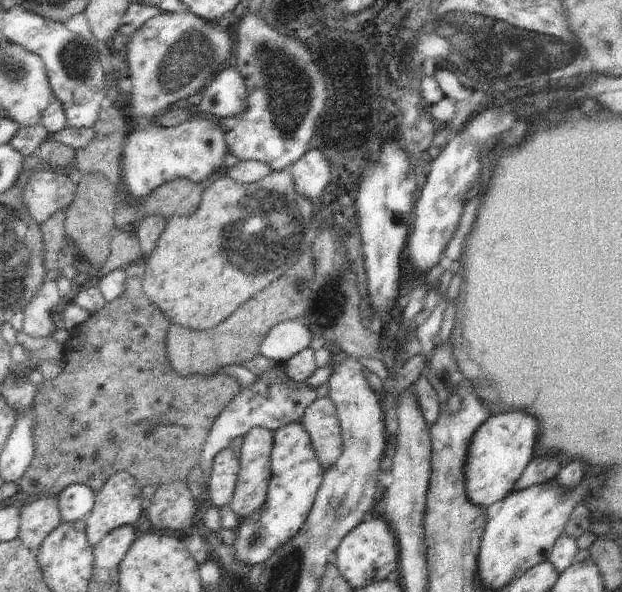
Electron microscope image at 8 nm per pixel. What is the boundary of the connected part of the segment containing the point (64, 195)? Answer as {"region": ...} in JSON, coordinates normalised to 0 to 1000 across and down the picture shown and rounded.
{"region":[[[80,287],[55,292],[39,319],[39,345],[64,382],[96,353],[109,351],[124,321],[124,302]]]}

